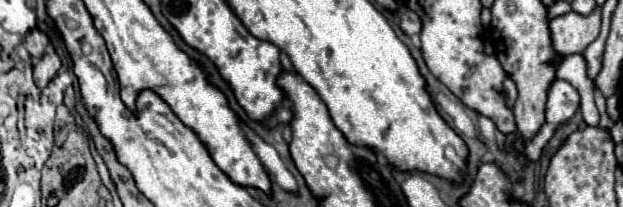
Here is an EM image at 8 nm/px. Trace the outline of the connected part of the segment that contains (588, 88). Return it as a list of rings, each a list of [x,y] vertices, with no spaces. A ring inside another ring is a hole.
[[[583,54],[565,56],[561,60],[557,72],[555,72],[555,78],[557,80],[569,80],[569,84],[577,88],[577,92],[581,94],[583,120],[587,122],[587,126],[597,126],[599,124],[599,112],[597,112],[597,106],[593,102],[595,84],[587,76],[587,62],[585,62]]]

